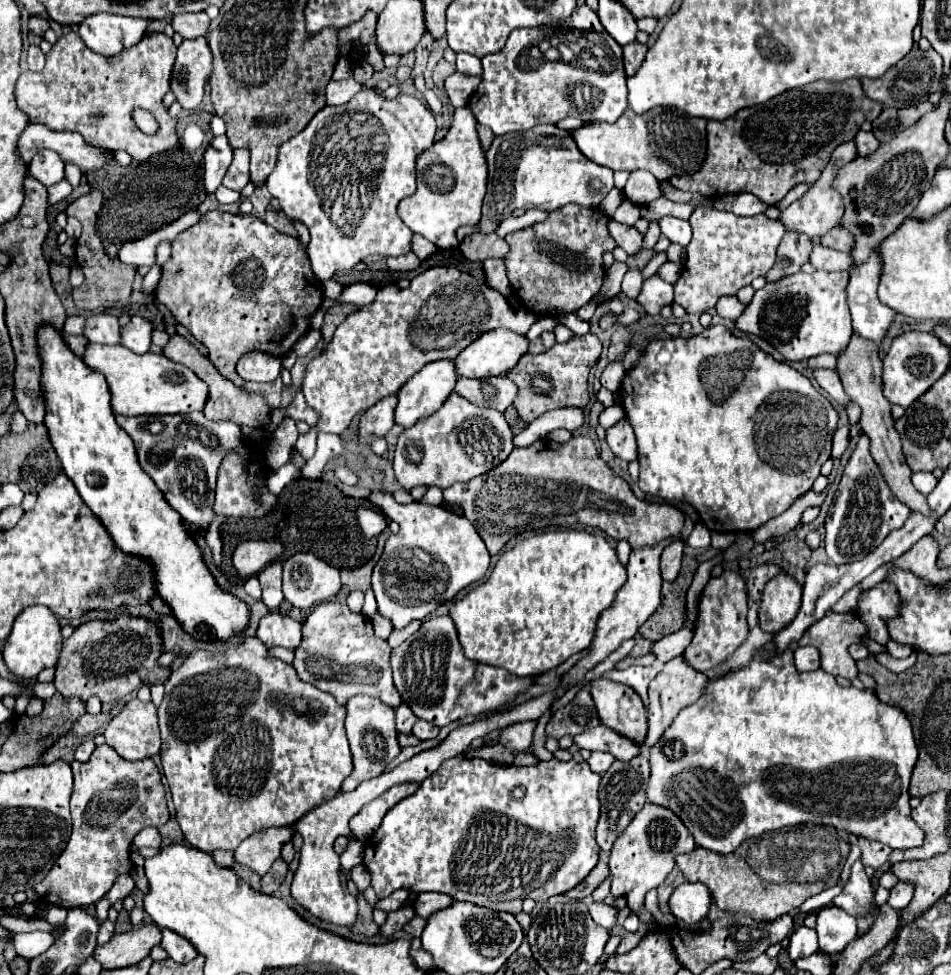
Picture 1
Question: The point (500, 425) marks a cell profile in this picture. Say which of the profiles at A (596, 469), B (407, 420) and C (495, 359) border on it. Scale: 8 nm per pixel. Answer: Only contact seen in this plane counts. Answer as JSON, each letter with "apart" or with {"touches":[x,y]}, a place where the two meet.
{"A":{"touches":[481,473]},"B":{"touches":[432,414]},"C":"apart"}

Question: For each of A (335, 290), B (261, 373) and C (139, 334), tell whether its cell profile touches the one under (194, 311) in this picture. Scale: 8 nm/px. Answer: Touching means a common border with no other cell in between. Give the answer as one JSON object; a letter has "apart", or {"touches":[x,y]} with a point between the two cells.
{"A":{"touches":[323,291]},"B":{"touches":[248,354]},"C":"apart"}

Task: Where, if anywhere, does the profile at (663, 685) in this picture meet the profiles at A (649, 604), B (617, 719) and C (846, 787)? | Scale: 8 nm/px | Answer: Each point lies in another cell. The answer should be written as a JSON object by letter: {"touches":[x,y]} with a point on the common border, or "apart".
{"A":"apart","B":{"touches":[647,726]},"C":{"touches":[676,716]}}

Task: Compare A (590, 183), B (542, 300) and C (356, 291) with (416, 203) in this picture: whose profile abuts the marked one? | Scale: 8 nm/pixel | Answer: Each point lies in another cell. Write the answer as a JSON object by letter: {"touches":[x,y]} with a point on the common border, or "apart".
{"A":{"touches":[486,184]},"B":"apart","C":"apart"}

